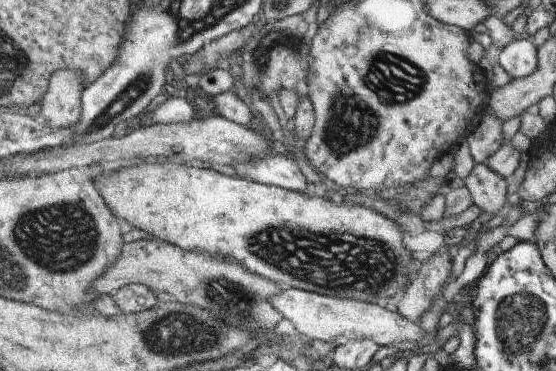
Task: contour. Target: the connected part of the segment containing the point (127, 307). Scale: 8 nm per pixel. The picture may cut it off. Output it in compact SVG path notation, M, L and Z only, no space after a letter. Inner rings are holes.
M143 284L124 285L112 298L124 315L134 315L151 309L159 302L157 294Z

